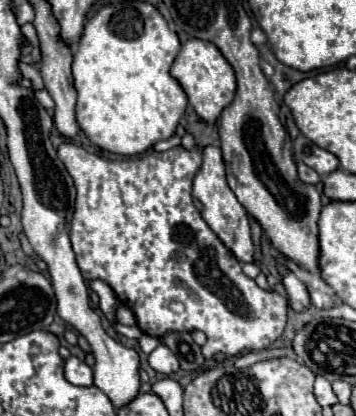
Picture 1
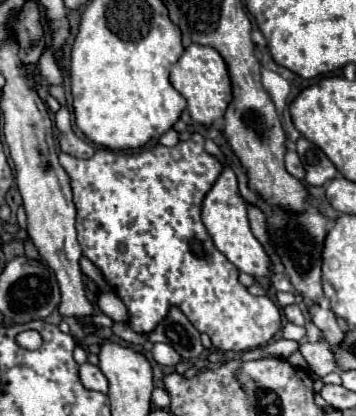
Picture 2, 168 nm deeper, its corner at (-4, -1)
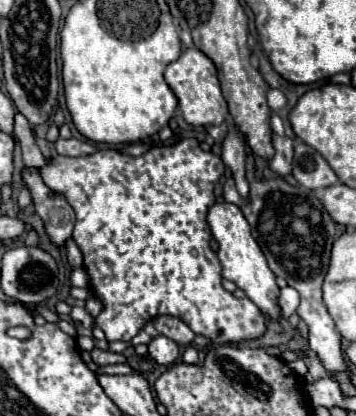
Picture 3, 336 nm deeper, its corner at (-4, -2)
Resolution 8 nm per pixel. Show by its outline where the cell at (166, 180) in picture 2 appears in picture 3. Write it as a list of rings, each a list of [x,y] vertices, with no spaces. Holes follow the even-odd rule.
[[[185,138],[173,146],[153,146],[149,148],[145,154],[141,156],[129,156],[129,154],[121,154],[119,150],[115,148],[103,148],[103,150],[97,150],[95,154],[89,154],[89,156],[83,156],[83,158],[71,158],[71,156],[55,156],[51,158],[43,168],[41,168],[41,178],[43,182],[51,188],[51,190],[57,190],[57,192],[63,192],[63,196],[67,198],[67,202],[73,206],[75,214],[77,214],[77,222],[75,222],[75,230],[73,230],[73,240],[77,242],[77,246],[81,248],[83,252],[83,264],[85,264],[85,270],[91,278],[91,286],[93,286],[93,292],[95,296],[101,298],[101,302],[105,304],[103,312],[95,318],[97,326],[105,332],[107,340],[113,342],[113,340],[123,340],[123,342],[129,342],[147,322],[149,318],[155,318],[155,316],[161,316],[161,314],[171,314],[171,316],[179,316],[195,334],[201,334],[201,336],[207,336],[211,338],[217,346],[219,344],[237,344],[237,342],[243,342],[243,340],[257,340],[265,334],[265,314],[259,310],[257,304],[253,304],[249,298],[235,298],[231,292],[227,292],[221,284],[223,276],[221,276],[221,264],[219,264],[219,258],[217,254],[213,252],[211,248],[211,230],[205,222],[205,214],[207,214],[207,208],[215,202],[215,184],[219,182],[221,174],[225,172],[225,164],[219,156],[215,156],[213,152],[203,152],[199,142],[195,138]]]

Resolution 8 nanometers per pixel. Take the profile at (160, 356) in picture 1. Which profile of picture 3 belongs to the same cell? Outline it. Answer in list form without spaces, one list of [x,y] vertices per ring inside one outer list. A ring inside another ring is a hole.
[[[157,336],[149,342],[149,354],[157,364],[171,366],[179,358],[179,346],[167,336]]]

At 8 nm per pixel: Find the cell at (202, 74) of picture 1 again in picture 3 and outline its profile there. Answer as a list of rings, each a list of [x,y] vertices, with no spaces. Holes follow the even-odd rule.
[[[187,48],[179,56],[179,60],[171,62],[165,70],[165,80],[171,86],[171,90],[175,92],[177,100],[179,100],[179,108],[181,108],[187,124],[211,126],[211,124],[221,124],[227,118],[227,102],[221,94],[217,68],[199,48]]]

